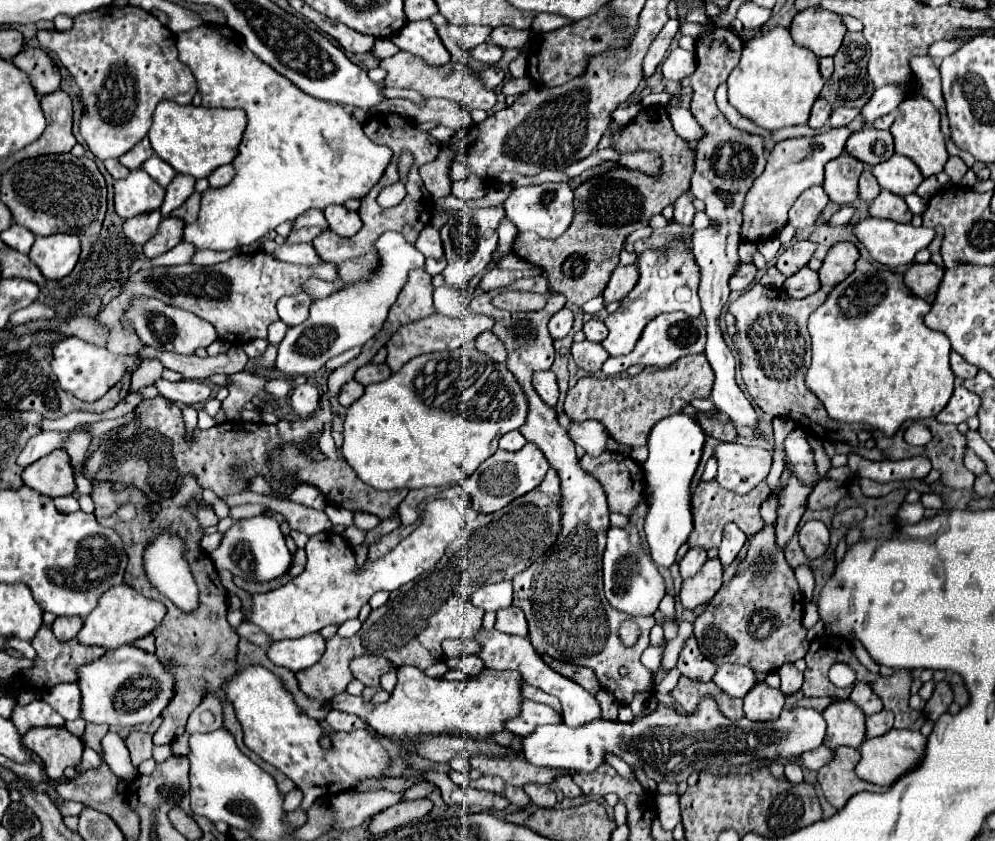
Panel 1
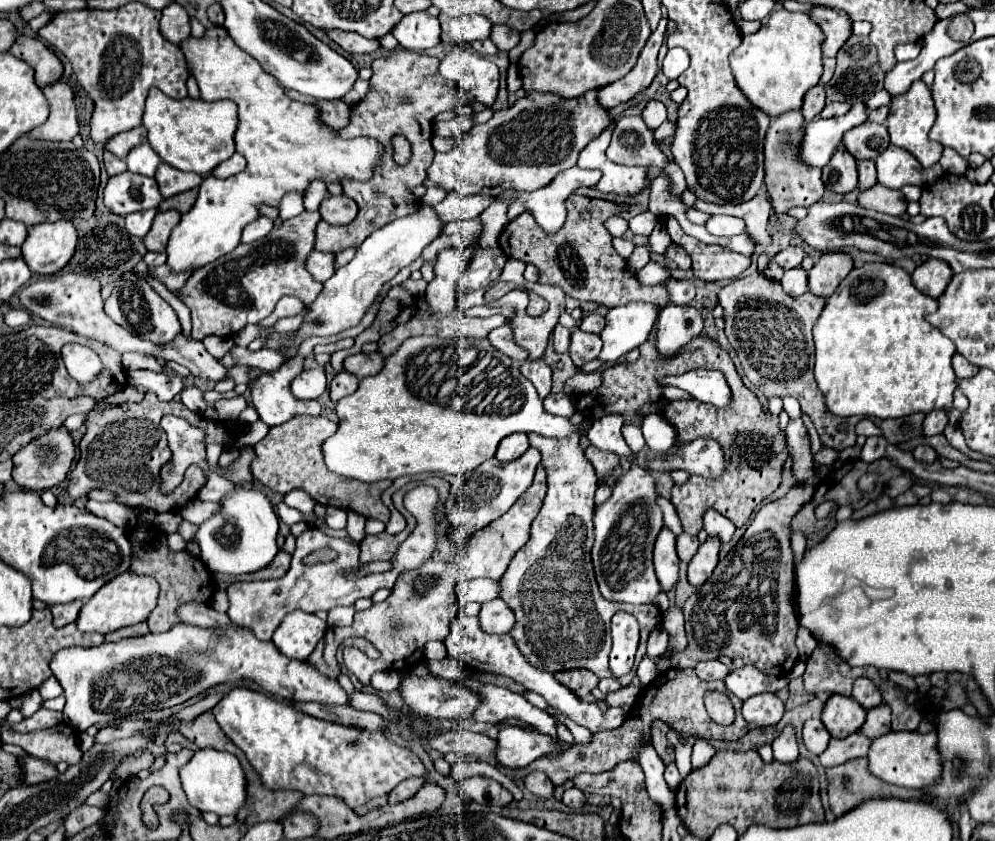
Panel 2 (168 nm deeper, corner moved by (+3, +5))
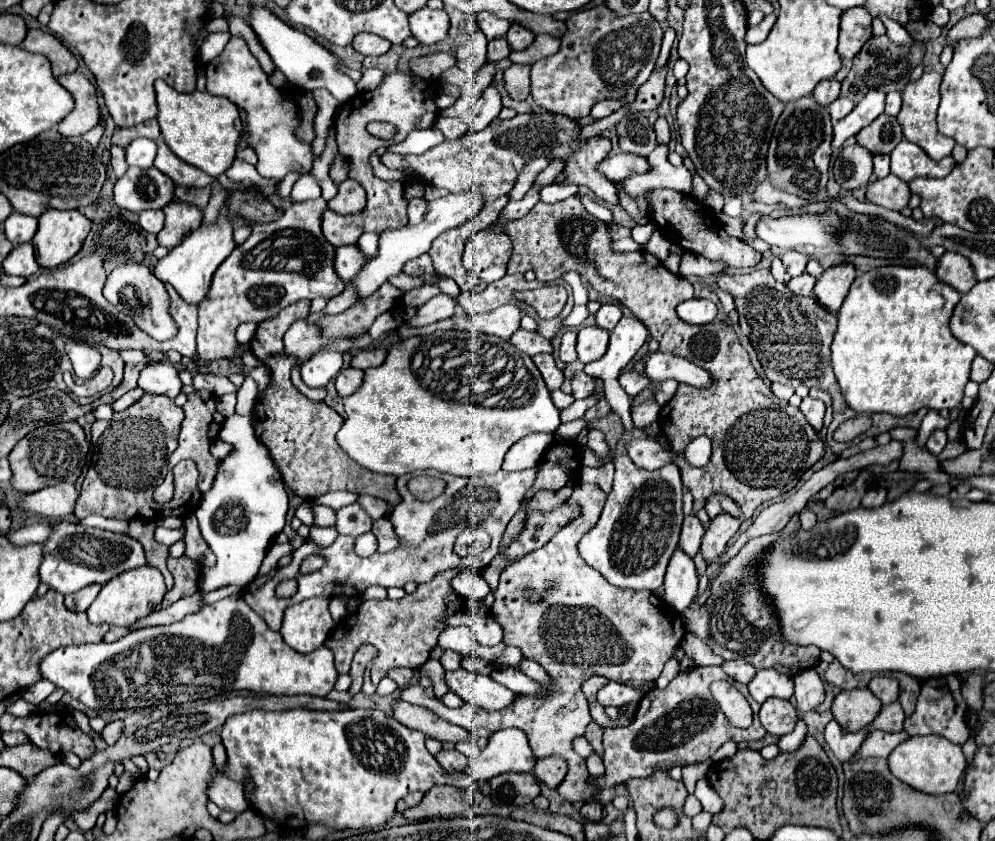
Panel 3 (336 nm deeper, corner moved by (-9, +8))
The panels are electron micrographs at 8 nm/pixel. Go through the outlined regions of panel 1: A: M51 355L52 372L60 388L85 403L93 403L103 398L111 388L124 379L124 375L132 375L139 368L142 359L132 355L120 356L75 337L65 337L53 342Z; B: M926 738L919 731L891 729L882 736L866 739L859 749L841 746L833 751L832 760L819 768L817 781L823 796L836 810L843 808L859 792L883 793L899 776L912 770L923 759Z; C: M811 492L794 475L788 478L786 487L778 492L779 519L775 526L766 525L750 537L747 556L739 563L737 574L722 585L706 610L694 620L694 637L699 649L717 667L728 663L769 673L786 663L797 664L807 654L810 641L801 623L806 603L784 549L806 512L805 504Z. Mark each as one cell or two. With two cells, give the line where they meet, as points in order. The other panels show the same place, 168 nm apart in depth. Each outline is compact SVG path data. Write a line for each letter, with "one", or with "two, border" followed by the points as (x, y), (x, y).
A: one
B: two, border (858, 749), (860, 757), (853, 771), (861, 779), (886, 788)
C: two, border (774, 526), (775, 543), (783, 551)

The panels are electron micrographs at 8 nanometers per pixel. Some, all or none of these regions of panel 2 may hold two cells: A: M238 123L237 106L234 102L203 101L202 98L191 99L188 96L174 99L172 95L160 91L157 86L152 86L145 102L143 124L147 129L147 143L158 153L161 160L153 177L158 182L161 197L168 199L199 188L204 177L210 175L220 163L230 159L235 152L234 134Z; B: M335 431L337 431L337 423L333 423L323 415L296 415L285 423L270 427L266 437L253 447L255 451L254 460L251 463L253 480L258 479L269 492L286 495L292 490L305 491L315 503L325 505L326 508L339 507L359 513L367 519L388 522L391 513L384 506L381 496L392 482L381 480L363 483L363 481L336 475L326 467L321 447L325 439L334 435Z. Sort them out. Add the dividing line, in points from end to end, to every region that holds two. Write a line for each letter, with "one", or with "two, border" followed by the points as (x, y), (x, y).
A: two, border (161, 162), (167, 162), (181, 170), (195, 172), (202, 178)
B: one

